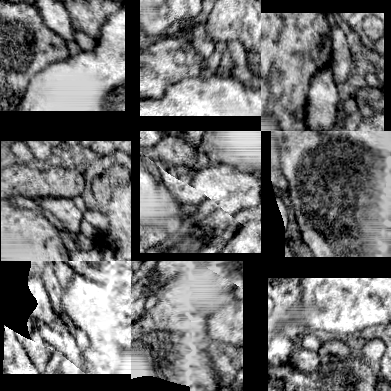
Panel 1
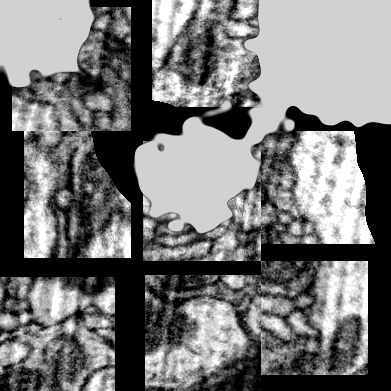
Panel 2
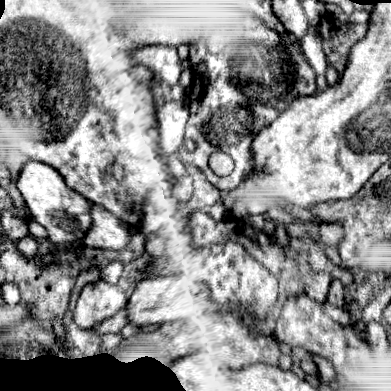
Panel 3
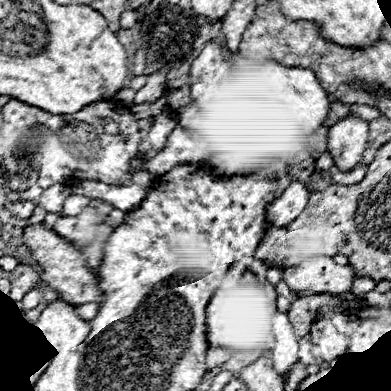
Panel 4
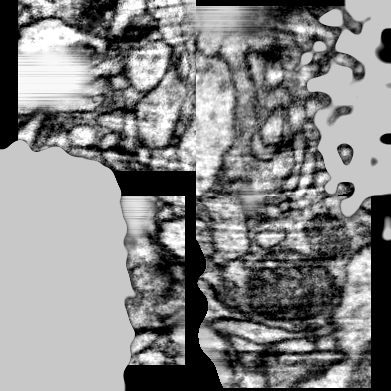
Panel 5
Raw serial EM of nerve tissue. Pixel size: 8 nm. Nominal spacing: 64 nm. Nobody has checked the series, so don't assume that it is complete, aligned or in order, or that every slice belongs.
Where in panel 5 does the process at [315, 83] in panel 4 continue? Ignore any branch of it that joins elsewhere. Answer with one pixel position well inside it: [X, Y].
[157, 110]

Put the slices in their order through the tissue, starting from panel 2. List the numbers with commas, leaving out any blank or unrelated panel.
2, 5, 3, 1, 4

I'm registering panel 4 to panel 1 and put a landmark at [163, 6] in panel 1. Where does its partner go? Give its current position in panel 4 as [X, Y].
[220, 72]

